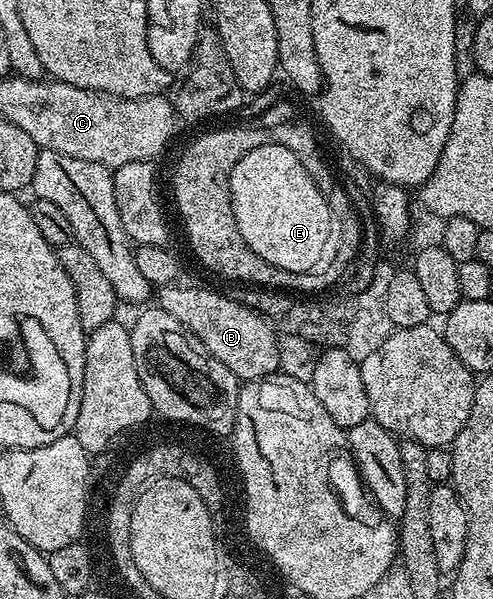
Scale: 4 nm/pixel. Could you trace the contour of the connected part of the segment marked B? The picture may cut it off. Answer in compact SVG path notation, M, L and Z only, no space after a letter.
M173 283L159 290L158 307L173 319L178 319L186 331L190 331L218 359L226 363L230 371L241 382L257 381L259 377L273 376L280 365L280 348L277 332L268 325L260 313L248 305L219 293L216 289L203 289L200 285Z

